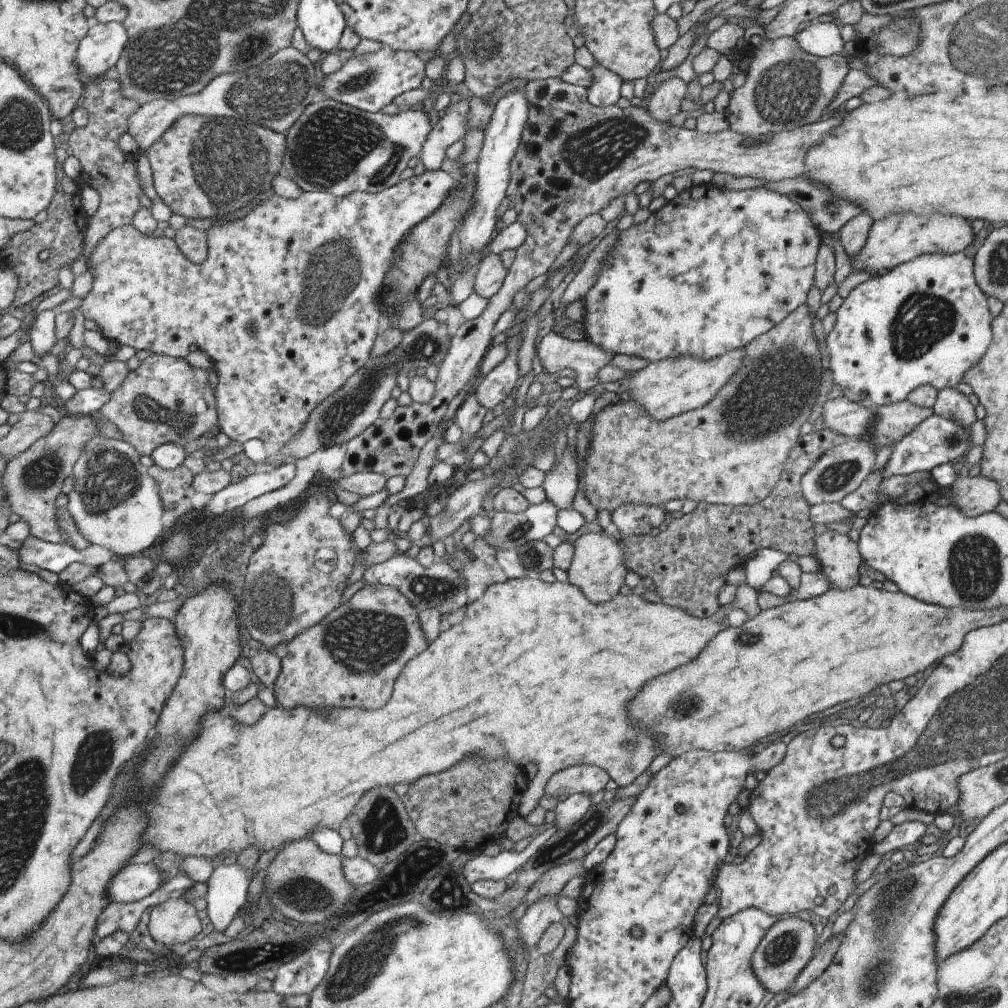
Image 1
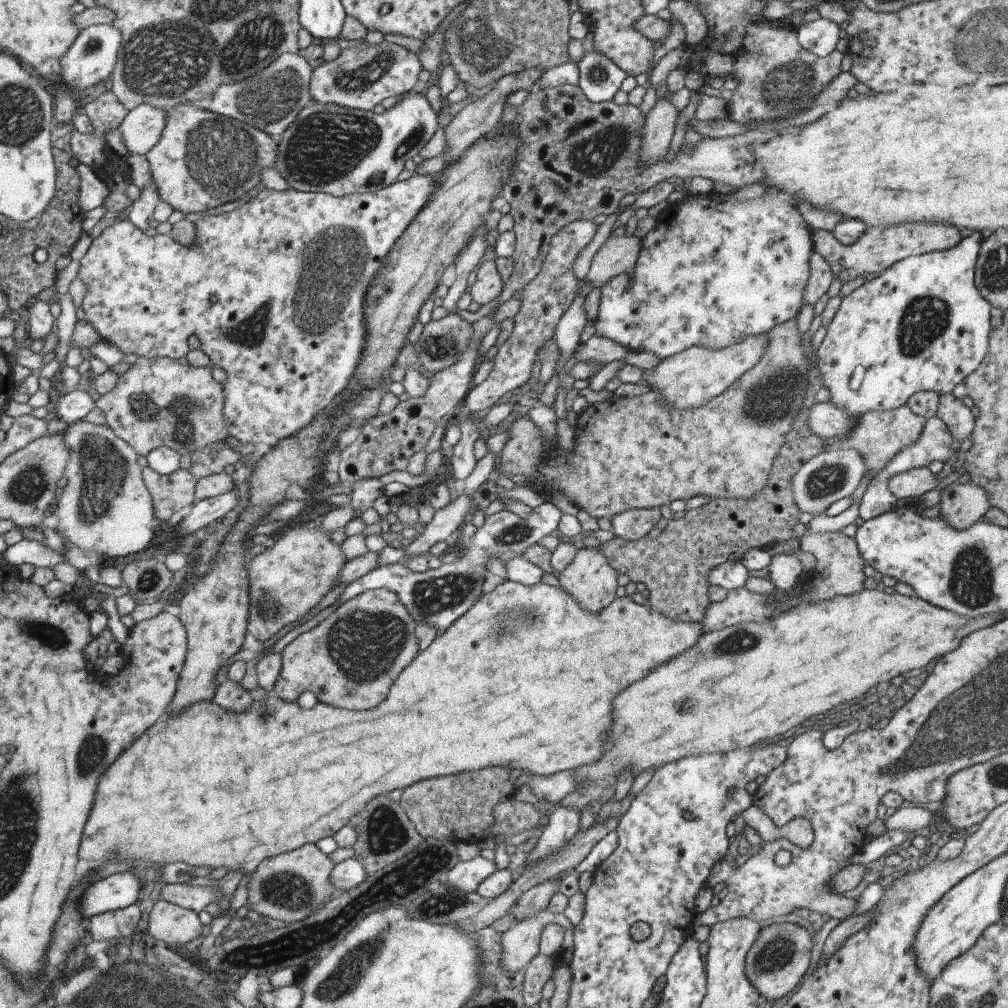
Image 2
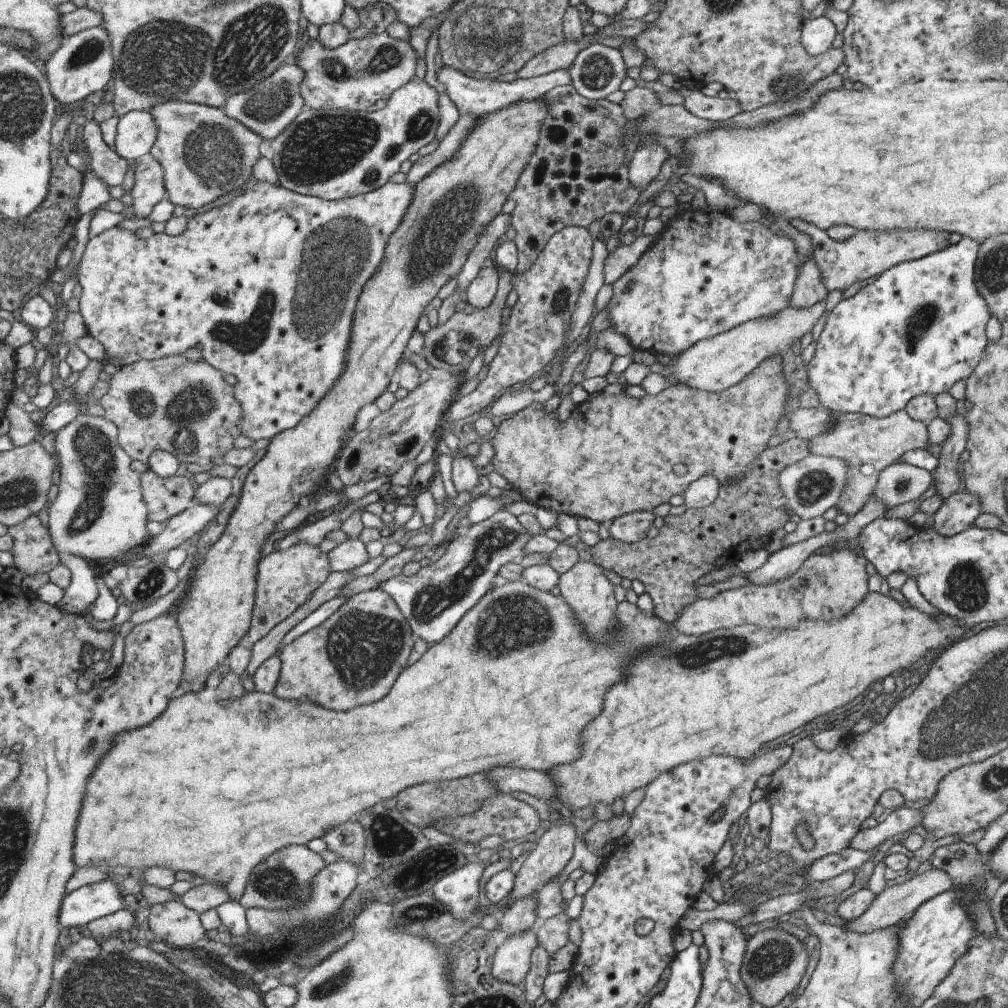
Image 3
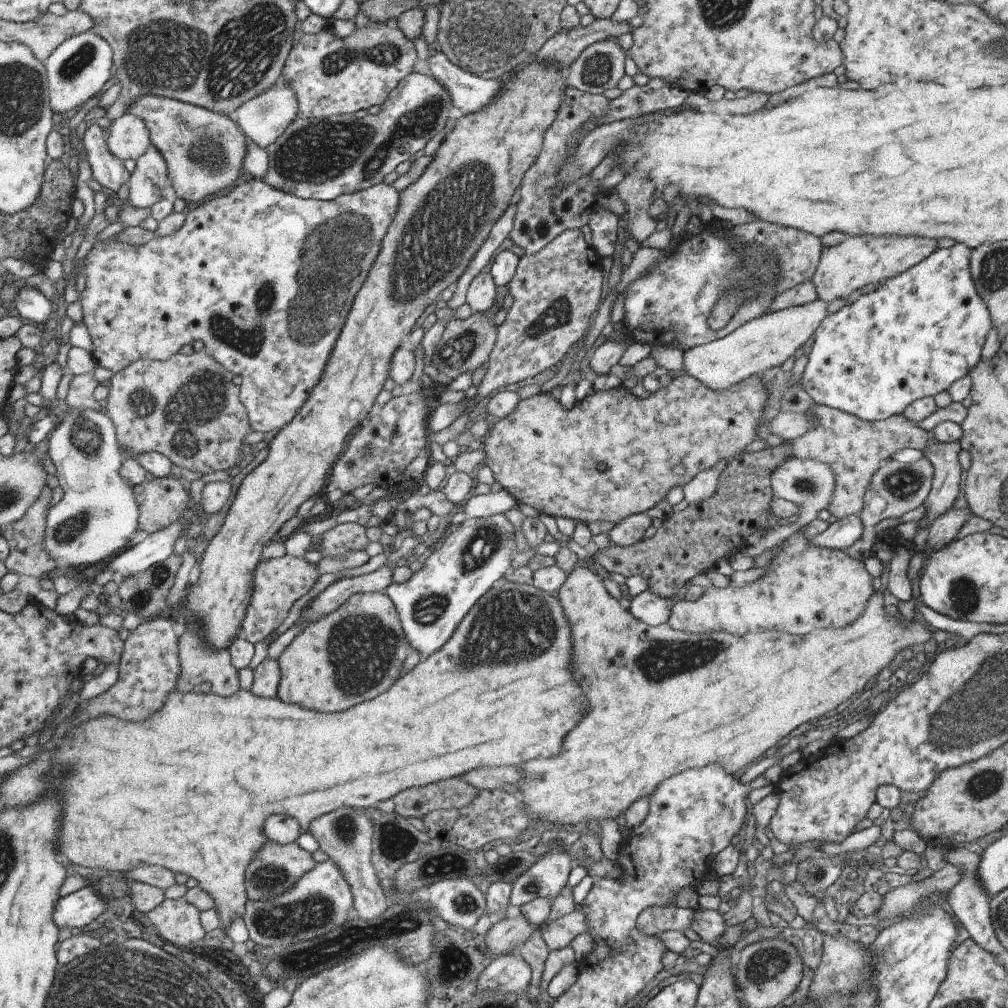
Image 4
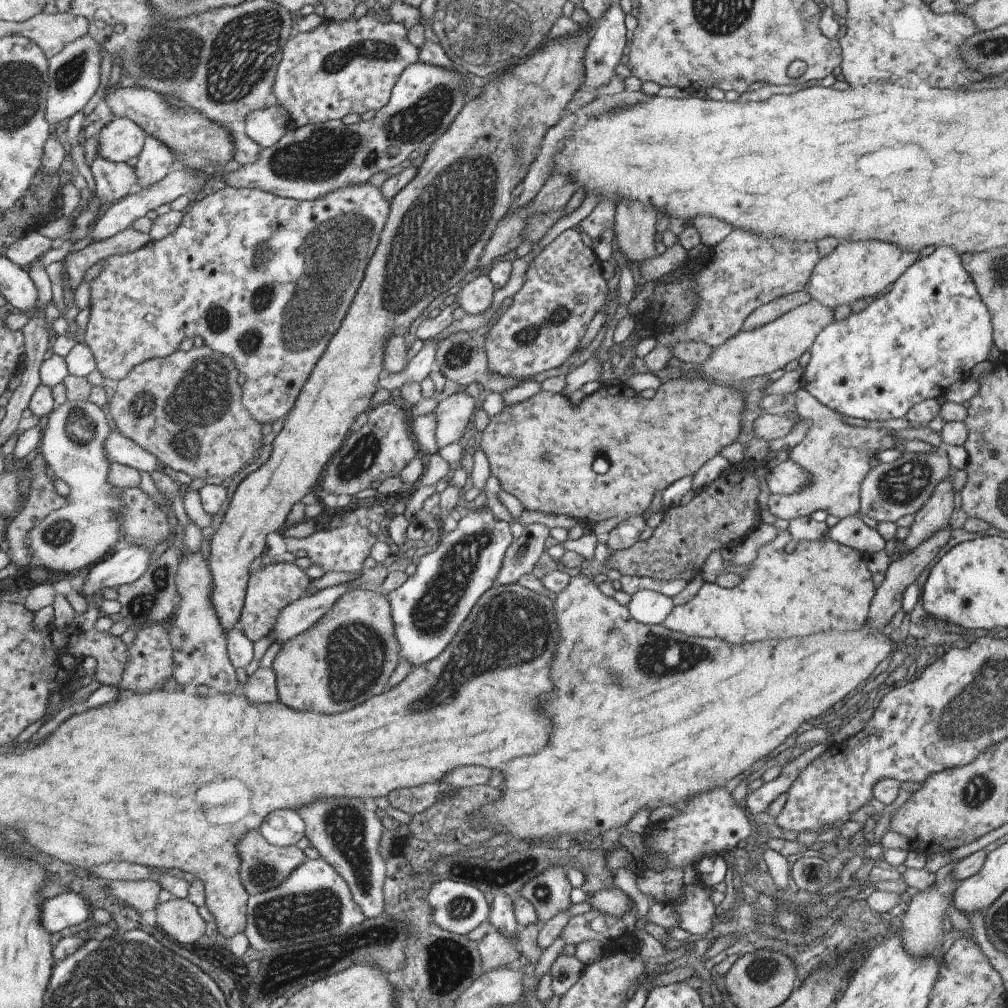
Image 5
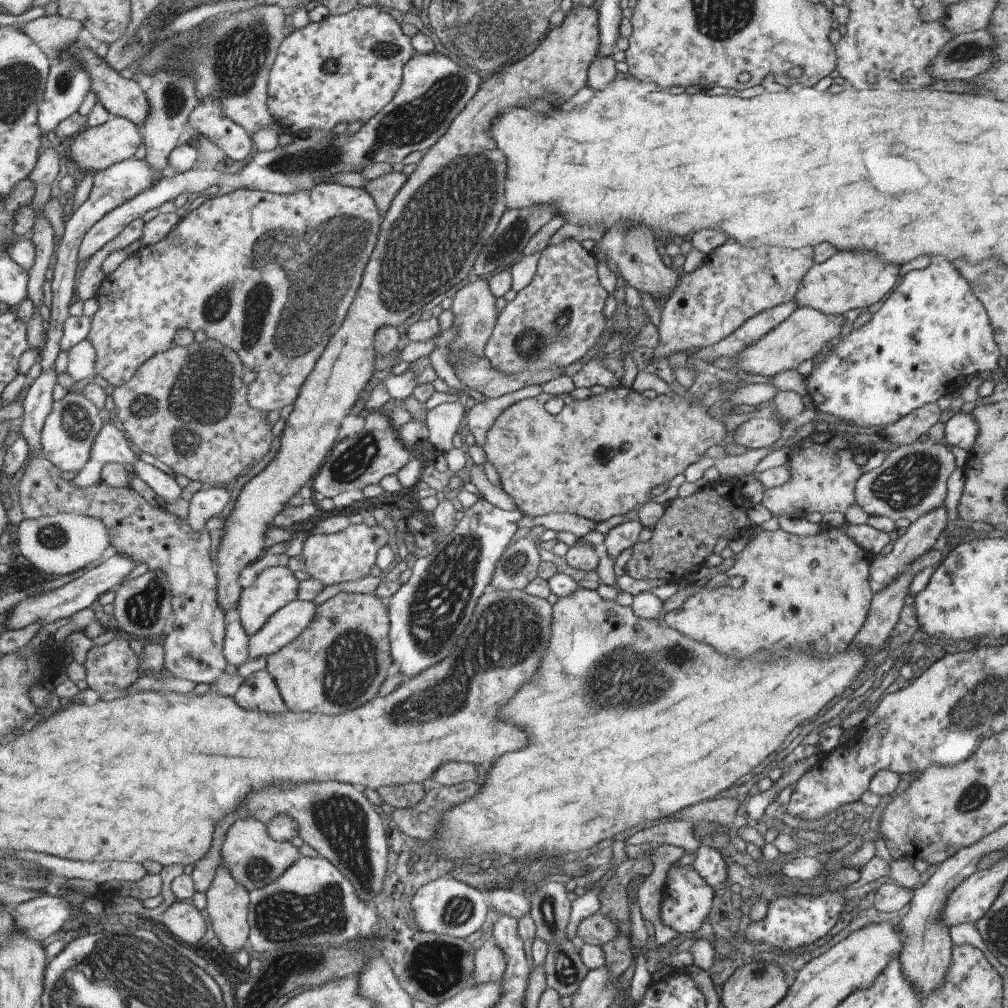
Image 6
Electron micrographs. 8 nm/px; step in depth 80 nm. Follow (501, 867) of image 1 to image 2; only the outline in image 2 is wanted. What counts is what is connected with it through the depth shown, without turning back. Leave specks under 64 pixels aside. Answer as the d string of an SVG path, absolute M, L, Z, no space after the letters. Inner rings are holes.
M480 855L471 860L458 861L447 871L441 888L453 888L459 892L475 892L475 888L493 872L497 872L493 860L485 860Z

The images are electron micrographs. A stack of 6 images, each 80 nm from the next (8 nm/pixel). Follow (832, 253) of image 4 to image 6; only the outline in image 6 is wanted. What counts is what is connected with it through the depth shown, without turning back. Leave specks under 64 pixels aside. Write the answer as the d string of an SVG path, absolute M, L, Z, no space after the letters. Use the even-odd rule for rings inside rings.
M836 251L830 257L827 257L823 262L813 263L811 268L805 273L799 281L797 292L792 300L799 307L811 307L813 310L824 315L841 315L847 310L853 308L866 309L881 301L899 281L897 265L885 265L874 256L863 254L863 251Z

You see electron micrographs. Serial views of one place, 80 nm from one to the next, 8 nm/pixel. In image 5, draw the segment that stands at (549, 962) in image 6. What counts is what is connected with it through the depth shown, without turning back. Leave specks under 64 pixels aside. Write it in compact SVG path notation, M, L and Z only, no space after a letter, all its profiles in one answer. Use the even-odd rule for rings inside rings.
M553 866L538 874L523 885L519 895L523 895L536 912L537 926L549 922L555 914L567 910L571 905L571 886L566 879L568 867ZM559 952L550 966L550 985L552 994L560 997L577 982L580 974L587 968L574 955Z

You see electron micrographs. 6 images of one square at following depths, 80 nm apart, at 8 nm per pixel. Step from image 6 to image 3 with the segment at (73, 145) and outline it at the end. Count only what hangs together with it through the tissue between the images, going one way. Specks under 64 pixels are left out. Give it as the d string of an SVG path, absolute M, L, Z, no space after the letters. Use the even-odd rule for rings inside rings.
M129 111L118 118L114 151L127 162L136 161L150 152L156 134L156 124L147 111Z

